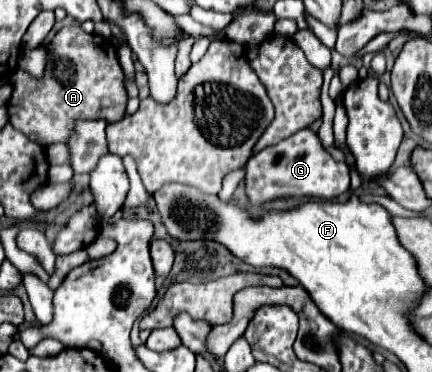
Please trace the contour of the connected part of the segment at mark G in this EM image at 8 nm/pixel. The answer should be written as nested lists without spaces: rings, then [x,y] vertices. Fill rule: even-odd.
[[[296,131],[278,145],[266,147],[246,163],[246,193],[252,203],[260,205],[278,197],[320,197],[332,199],[350,189],[350,169],[334,161],[320,145],[314,131]]]

